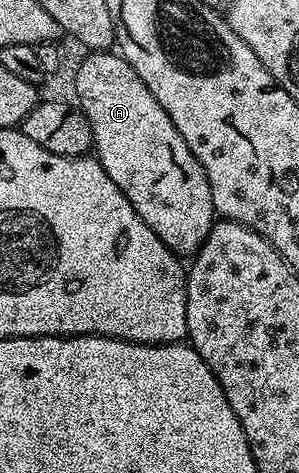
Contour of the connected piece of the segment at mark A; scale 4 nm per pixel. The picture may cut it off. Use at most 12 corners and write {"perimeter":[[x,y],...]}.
{"perimeter":[[120,53],[76,101],[97,163],[169,250],[215,221],[199,160]]}

